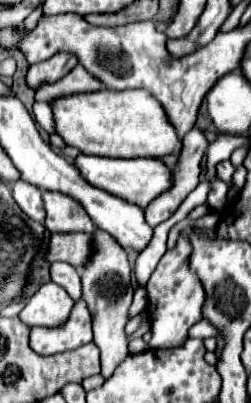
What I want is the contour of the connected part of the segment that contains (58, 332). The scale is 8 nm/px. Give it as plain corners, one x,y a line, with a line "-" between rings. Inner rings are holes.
82,300
74,304
70,318
62,326
30,330
30,346
38,354
64,352
88,342
92,342
92,314

